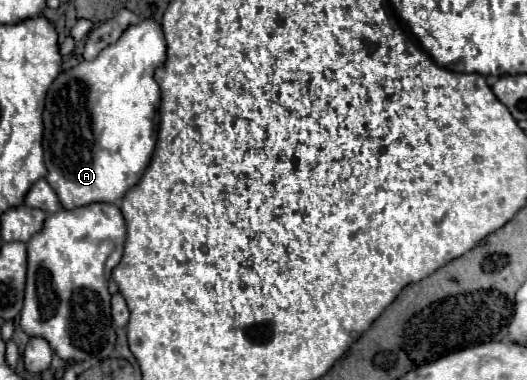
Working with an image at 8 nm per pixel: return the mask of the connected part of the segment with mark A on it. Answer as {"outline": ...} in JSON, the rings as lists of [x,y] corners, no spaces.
{"outline":[[[144,18],[138,24],[132,24],[126,28],[126,32],[120,36],[120,40],[108,48],[104,48],[94,60],[84,60],[78,66],[70,68],[70,70],[62,70],[58,74],[58,78],[52,82],[52,86],[48,88],[46,94],[46,104],[44,104],[44,162],[48,168],[48,176],[46,180],[50,180],[50,186],[54,188],[54,192],[58,192],[58,198],[62,202],[64,208],[70,208],[70,204],[90,204],[90,200],[106,200],[106,202],[118,202],[128,190],[130,184],[134,184],[134,180],[138,180],[138,176],[142,176],[142,172],[146,170],[146,164],[150,162],[150,156],[154,152],[154,144],[156,144],[156,136],[158,136],[158,106],[160,106],[160,88],[154,80],[154,72],[156,68],[164,66],[166,62],[166,40],[162,34],[162,26],[152,20],[152,18]]]}

